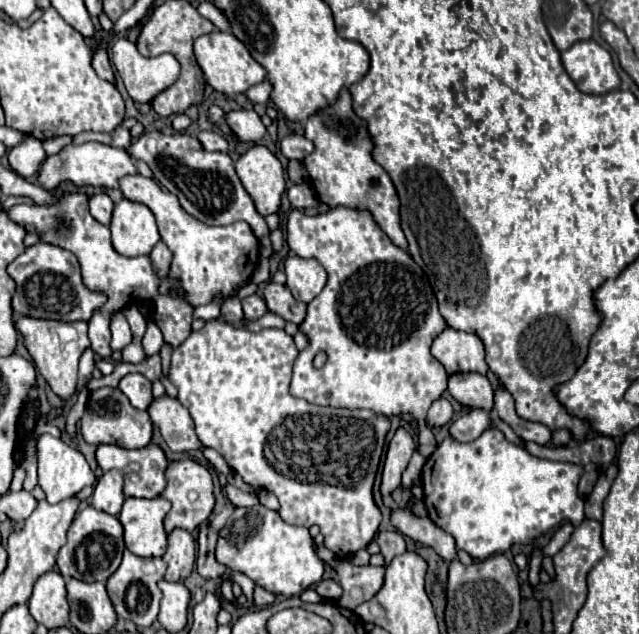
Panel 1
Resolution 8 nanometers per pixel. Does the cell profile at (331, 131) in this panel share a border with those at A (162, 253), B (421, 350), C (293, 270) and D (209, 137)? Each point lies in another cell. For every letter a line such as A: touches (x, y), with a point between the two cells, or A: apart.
A: apart
B: touches (375, 221)
C: apart
D: apart

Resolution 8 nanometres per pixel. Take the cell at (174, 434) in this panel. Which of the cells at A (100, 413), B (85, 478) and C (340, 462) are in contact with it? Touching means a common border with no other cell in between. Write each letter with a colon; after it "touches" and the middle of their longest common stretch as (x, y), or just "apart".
A: touches (149, 417)
B: apart
C: touches (192, 420)

